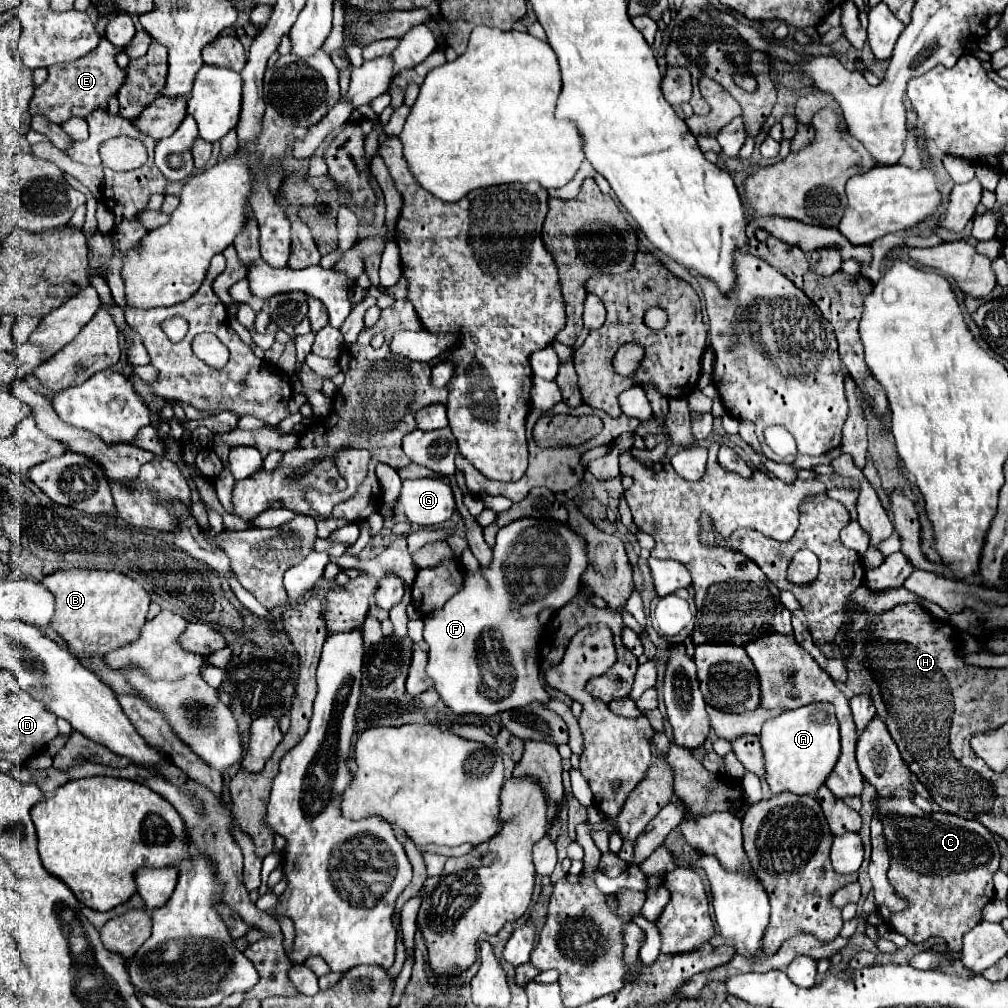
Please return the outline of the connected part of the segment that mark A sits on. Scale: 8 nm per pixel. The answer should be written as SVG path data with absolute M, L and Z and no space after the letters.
M811 703L765 721L759 741L765 761L765 781L773 795L783 791L795 795L815 795L833 771L841 751L835 709L829 703Z

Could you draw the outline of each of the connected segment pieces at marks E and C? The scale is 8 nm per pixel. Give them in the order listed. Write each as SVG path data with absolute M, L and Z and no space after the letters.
M101 39L99 45L79 61L69 65L53 65L49 67L49 77L43 85L35 87L33 99L29 103L31 115L43 115L49 121L61 125L71 117L85 119L95 109L107 109L109 97L117 95L121 85L125 83L125 71L115 63L115 55L123 51L109 45L107 39Z
M875 795L873 797L875 813L883 823L883 833L887 839L891 867L889 881L909 901L909 907L891 917L891 925L897 933L905 935L911 943L923 943L929 937L941 937L955 951L963 945L963 935L973 929L981 921L983 907L995 897L993 889L993 873L999 869L999 849L993 839L993 833L981 825L981 821L963 819L945 811L925 813L911 799L895 797L895 795Z

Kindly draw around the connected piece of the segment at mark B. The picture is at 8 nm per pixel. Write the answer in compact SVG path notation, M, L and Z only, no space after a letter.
M67 569L41 579L41 585L55 597L53 631L77 653L109 653L119 645L137 639L141 625L147 621L149 593L133 579L117 571Z

